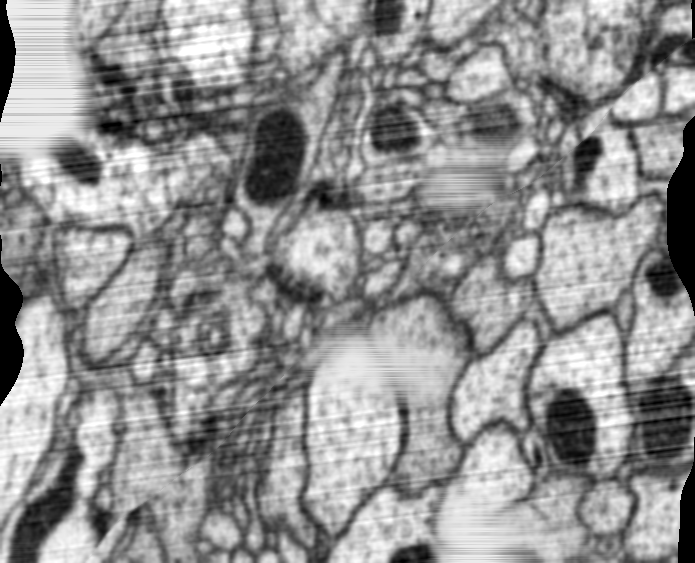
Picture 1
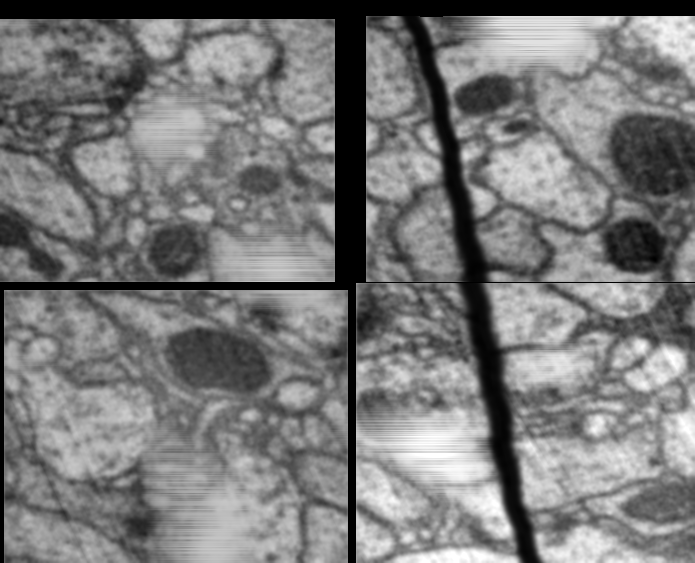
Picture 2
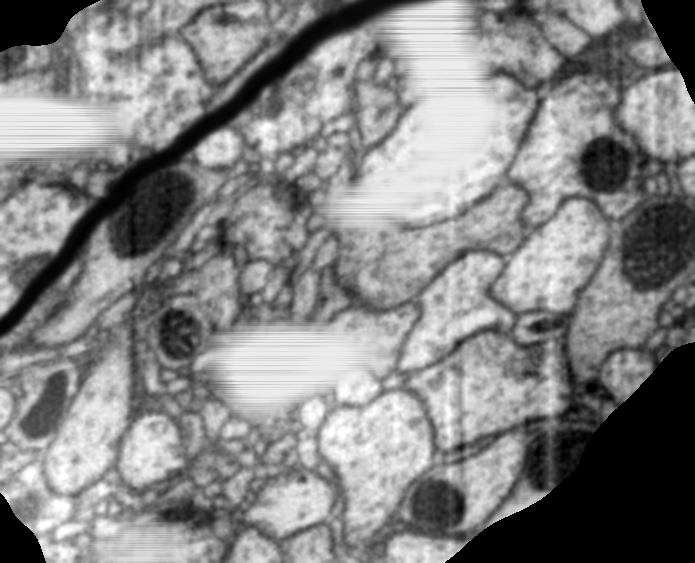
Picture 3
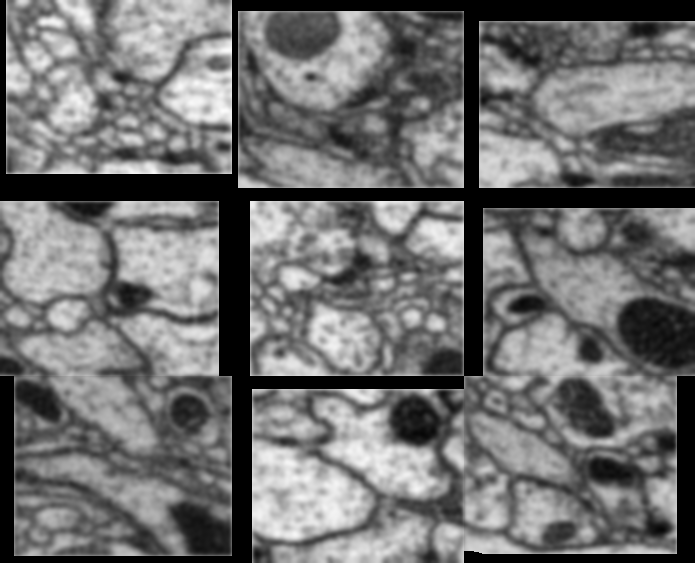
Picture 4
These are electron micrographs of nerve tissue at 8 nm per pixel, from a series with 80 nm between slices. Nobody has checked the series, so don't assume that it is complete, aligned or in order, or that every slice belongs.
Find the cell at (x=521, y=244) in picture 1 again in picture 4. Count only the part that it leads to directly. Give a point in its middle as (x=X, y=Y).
(x=66, y=314)

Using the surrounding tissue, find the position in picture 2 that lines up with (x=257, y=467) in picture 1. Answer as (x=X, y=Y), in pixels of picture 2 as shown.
(x=524, y=397)

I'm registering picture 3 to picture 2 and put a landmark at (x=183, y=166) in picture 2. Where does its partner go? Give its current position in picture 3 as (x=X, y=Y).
(x=221, y=410)

